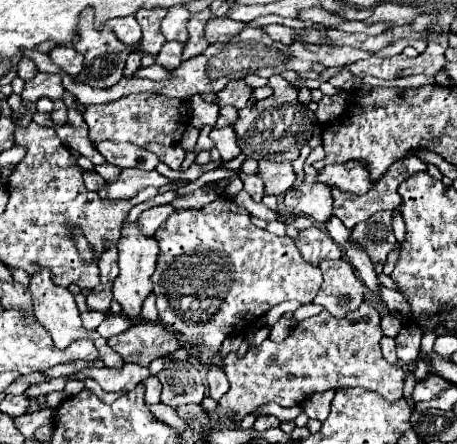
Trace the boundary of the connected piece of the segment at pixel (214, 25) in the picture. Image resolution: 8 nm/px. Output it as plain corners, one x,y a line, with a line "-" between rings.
212,17
208,19
204,27
204,37
208,43
218,43
218,41
230,41
230,37
238,35
242,25
238,21
232,21
228,17

